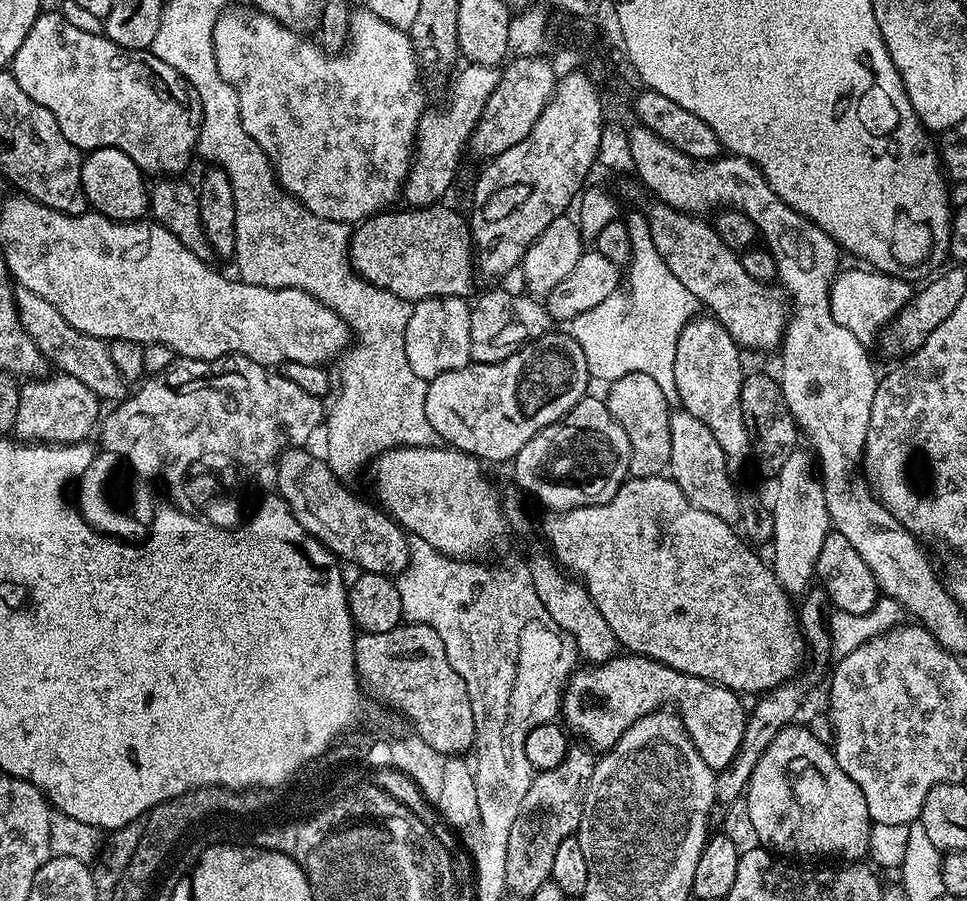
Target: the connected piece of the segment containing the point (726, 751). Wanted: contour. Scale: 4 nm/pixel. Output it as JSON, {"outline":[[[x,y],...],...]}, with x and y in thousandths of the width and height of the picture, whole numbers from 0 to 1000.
{"outline":[[[638,726],[626,737],[600,739],[593,745],[579,774],[578,794],[581,799],[583,795],[582,802],[593,814],[596,811],[607,829],[624,837],[636,828],[660,797],[694,784],[707,802],[722,837],[726,837],[726,846],[744,855],[756,846],[759,837],[763,837],[763,828],[767,828],[771,781],[769,786],[765,777],[768,776],[762,769],[746,759],[710,750],[671,728]]]}

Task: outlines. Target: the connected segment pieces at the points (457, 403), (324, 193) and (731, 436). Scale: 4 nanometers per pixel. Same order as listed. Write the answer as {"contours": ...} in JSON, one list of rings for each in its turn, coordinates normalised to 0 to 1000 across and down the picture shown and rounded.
{"contours":[[[[568,366],[560,373],[554,374],[552,377],[546,378],[533,391],[523,396],[519,402],[511,402],[510,404],[494,404],[485,402],[481,408],[474,411],[465,411],[461,415],[453,415],[443,425],[441,433],[440,457],[441,464],[445,466],[446,473],[452,478],[456,489],[460,494],[466,495],[481,502],[484,506],[491,506],[497,513],[504,511],[525,511],[528,512],[540,499],[540,495],[544,495],[544,491],[548,491],[548,486],[552,486],[552,482],[556,482],[565,473],[575,471],[585,461],[595,448],[604,440],[609,438],[610,418],[608,416],[608,407],[606,406],[606,393],[602,393],[602,384],[598,384],[598,380],[586,367],[575,368],[576,366]]],[[[372,7],[369,8],[369,13],[367,10],[360,19],[360,48],[358,52],[346,60],[340,60],[329,51],[326,43],[305,36],[303,31],[292,29],[283,19],[264,11],[255,12],[237,11],[231,13],[223,21],[221,62],[225,69],[225,82],[230,82],[230,87],[234,91],[238,91],[238,95],[242,95],[242,100],[246,104],[246,122],[250,131],[250,144],[254,144],[254,149],[259,149],[259,153],[263,153],[263,158],[267,158],[267,162],[271,162],[275,175],[281,181],[281,189],[285,192],[285,200],[291,209],[298,216],[303,218],[316,233],[329,238],[329,242],[341,242],[345,246],[354,246],[361,251],[408,228],[405,225],[410,221],[412,223],[415,221],[418,201],[422,199],[422,191],[426,188],[426,171],[430,162],[432,135],[441,123],[438,93],[434,90],[436,72],[430,61],[423,37],[417,31],[403,29],[403,24],[395,24],[395,20],[391,20],[391,16],[383,16],[383,11]]],[[[724,349],[713,355],[711,361],[701,371],[701,384],[697,388],[697,428],[701,433],[701,448],[706,456],[718,459],[722,468],[727,468],[738,482],[743,495],[753,514],[753,523],[761,526],[769,514],[775,514],[776,503],[779,501],[779,481],[771,475],[767,464],[767,424],[771,416],[771,408],[765,405],[767,387],[760,375],[750,366],[735,350]]]]}

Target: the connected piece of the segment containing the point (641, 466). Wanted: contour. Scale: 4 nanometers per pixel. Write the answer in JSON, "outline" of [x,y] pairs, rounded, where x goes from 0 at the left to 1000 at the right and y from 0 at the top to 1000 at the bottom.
{"outline":[[[647,415],[643,420],[632,423],[628,427],[627,447],[631,459],[647,477],[647,486],[651,486],[650,529],[672,531],[681,528],[691,518],[693,508],[693,446],[689,437],[685,437],[685,428],[672,420],[672,415]]]}

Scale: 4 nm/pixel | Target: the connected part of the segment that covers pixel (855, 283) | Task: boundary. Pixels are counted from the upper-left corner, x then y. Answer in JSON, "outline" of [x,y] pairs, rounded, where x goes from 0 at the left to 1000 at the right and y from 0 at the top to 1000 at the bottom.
{"outline":[[[897,295],[885,296],[889,297],[875,299],[876,296],[874,296],[872,300],[866,301],[865,307],[860,310],[860,319],[856,321],[856,330],[862,357],[867,357],[867,362],[875,362],[875,366],[879,366],[879,371],[883,371],[883,375],[887,375],[887,380],[898,384],[901,383],[901,377],[906,372],[907,376],[927,354],[927,347],[937,341],[945,327],[945,320],[940,312],[932,311],[930,306],[917,306],[913,300],[903,300]]]}

